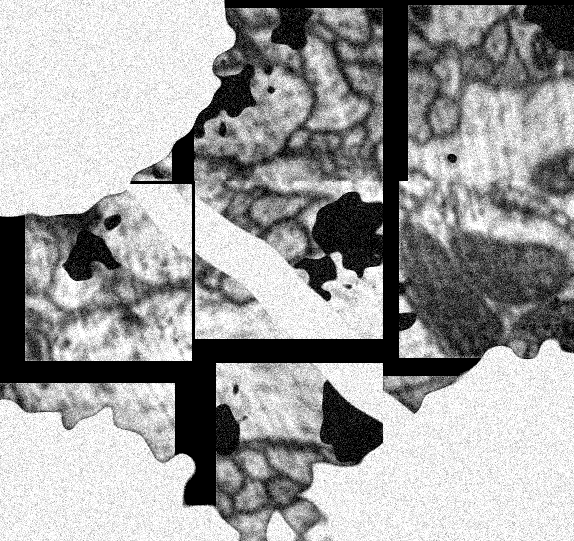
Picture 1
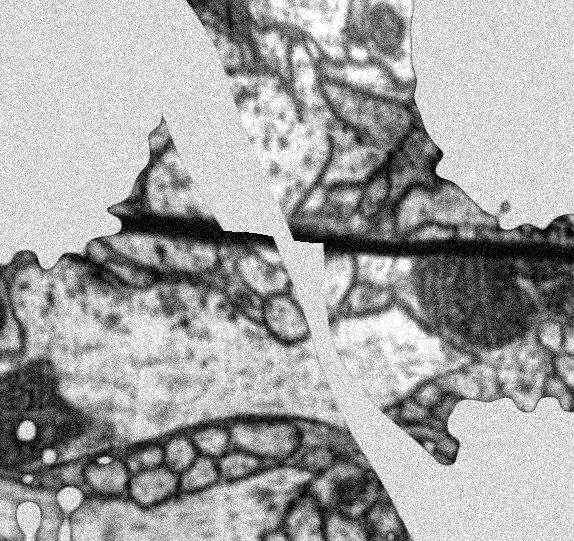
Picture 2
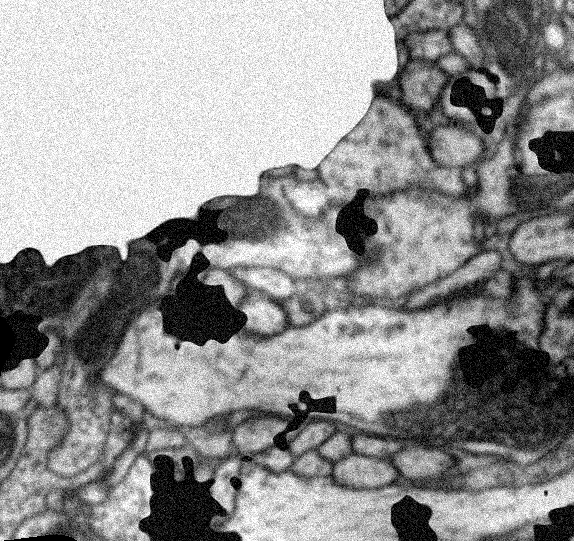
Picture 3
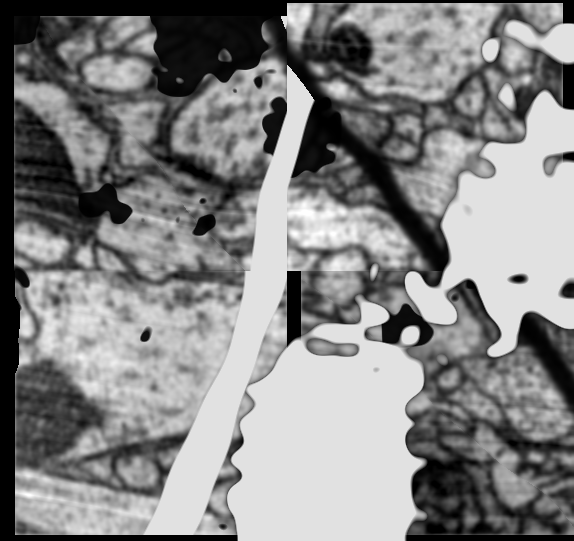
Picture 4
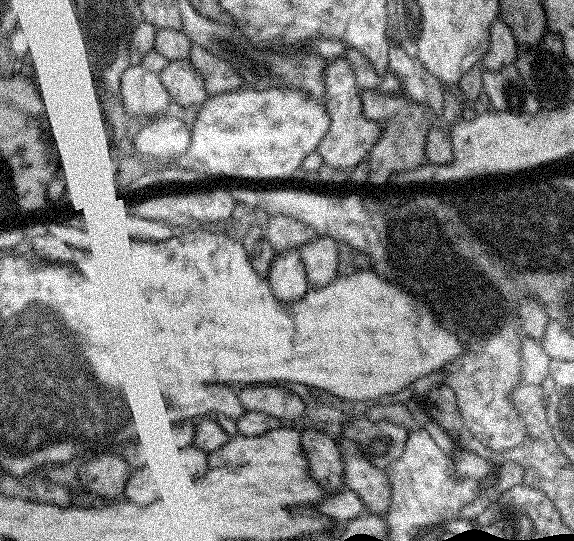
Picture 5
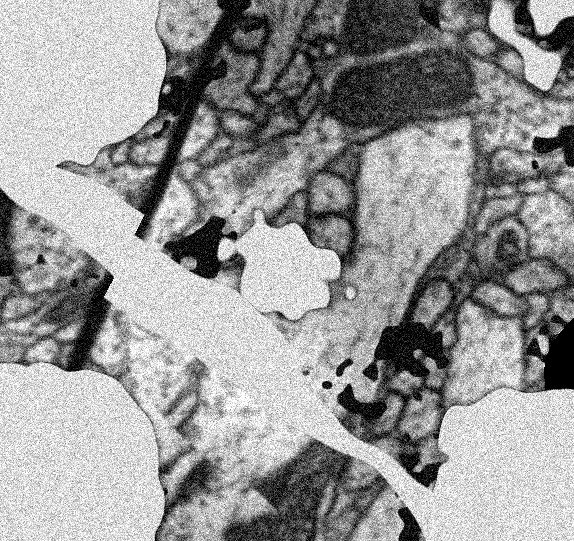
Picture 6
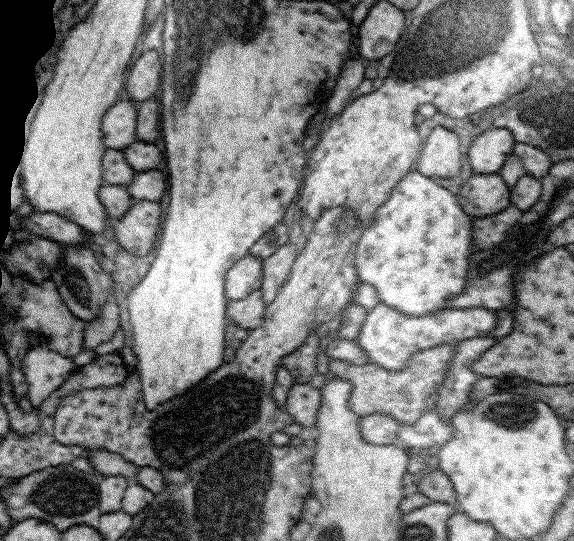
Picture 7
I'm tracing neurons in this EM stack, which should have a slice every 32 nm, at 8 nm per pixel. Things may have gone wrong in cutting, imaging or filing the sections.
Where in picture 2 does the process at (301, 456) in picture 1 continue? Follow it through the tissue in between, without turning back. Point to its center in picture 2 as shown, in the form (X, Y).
(269, 439)

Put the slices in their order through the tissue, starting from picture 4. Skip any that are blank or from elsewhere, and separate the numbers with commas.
4, 2, 1, 7, 6, 5, 3

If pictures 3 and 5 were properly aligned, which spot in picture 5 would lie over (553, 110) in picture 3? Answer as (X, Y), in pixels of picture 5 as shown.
(15, 123)

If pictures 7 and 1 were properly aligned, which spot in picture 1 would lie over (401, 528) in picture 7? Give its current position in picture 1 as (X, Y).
(540, 72)

